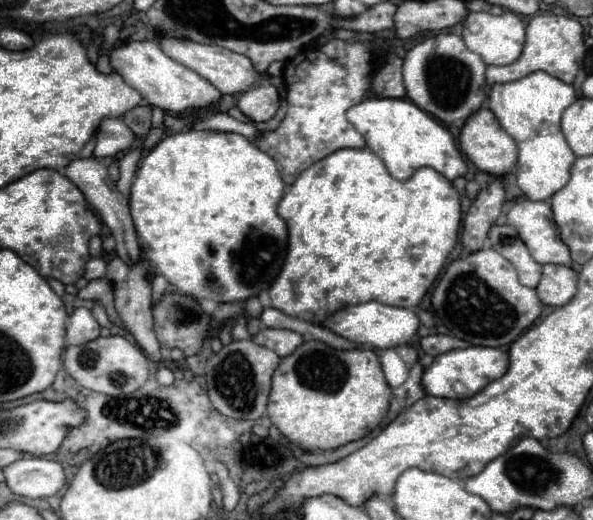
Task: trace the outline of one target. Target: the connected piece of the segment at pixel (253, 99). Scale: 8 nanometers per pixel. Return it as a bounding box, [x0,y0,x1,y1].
[237,83,279,123]

